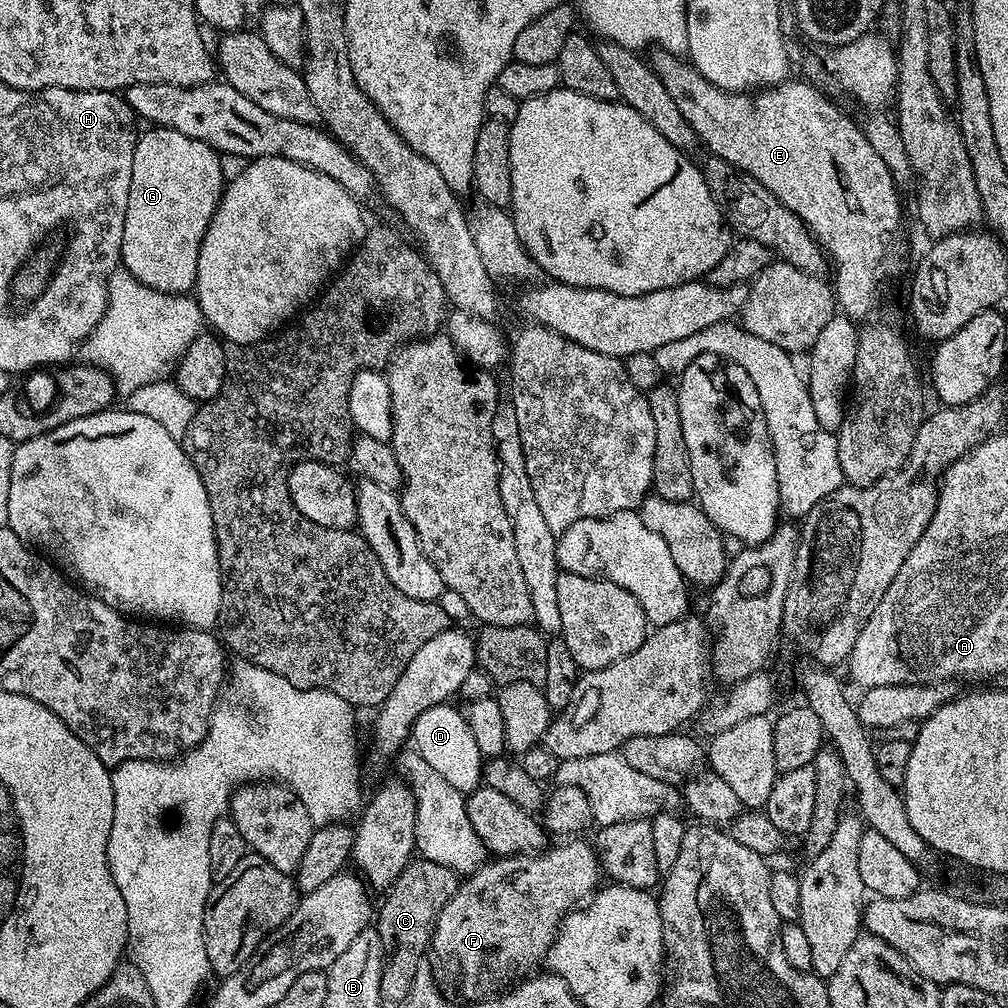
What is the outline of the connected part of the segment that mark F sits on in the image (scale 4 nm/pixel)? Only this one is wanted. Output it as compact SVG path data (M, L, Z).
M568 840L539 853L487 861L461 881L454 898L443 907L432 933L430 948L434 956L456 964L460 990L469 1002L487 999L510 978L532 969L539 962L541 964L561 921L597 889L598 878L602 876L599 856L591 843L578 841Z

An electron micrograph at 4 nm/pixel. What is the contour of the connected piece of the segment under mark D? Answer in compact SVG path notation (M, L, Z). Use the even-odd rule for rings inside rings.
M445 702L422 710L422 714L418 714L414 722L410 740L415 752L426 758L430 770L442 774L442 778L446 778L446 782L450 782L454 790L471 794L475 788L481 787L486 757L478 750L463 711L459 707L451 708L452 706L451 703Z

